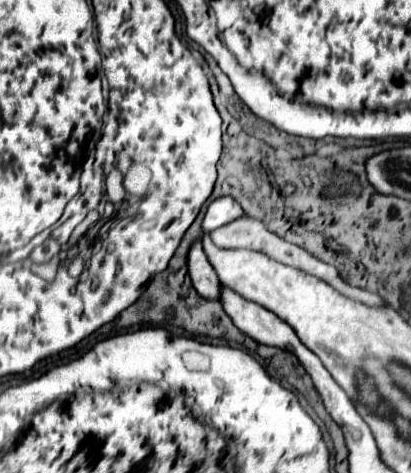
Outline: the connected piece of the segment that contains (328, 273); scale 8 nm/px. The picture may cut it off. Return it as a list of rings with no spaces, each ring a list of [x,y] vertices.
[[[244,213],[242,217],[238,217],[238,219],[230,221],[228,225],[222,225],[222,227],[218,227],[216,231],[212,231],[212,241],[214,241],[218,247],[228,247],[228,249],[248,247],[248,249],[260,251],[260,253],[264,253],[264,255],[268,253],[268,257],[272,257],[272,259],[276,259],[276,261],[280,261],[280,263],[284,263],[284,265],[290,265],[290,267],[308,271],[308,273],[324,279],[326,283],[332,283],[332,287],[336,287],[342,295],[348,295],[350,299],[360,299],[362,303],[384,303],[376,293],[370,293],[370,291],[366,291],[366,289],[360,289],[360,287],[354,287],[354,285],[346,283],[346,281],[340,277],[340,273],[336,271],[336,267],[332,267],[332,265],[316,259],[314,255],[310,255],[310,253],[304,251],[302,247],[298,247],[298,245],[294,245],[294,243],[288,243],[288,241],[284,241],[282,237],[274,235],[272,231],[268,231],[268,229],[264,227],[264,223],[262,223],[260,219],[254,219],[254,217],[246,215],[246,213]]]

